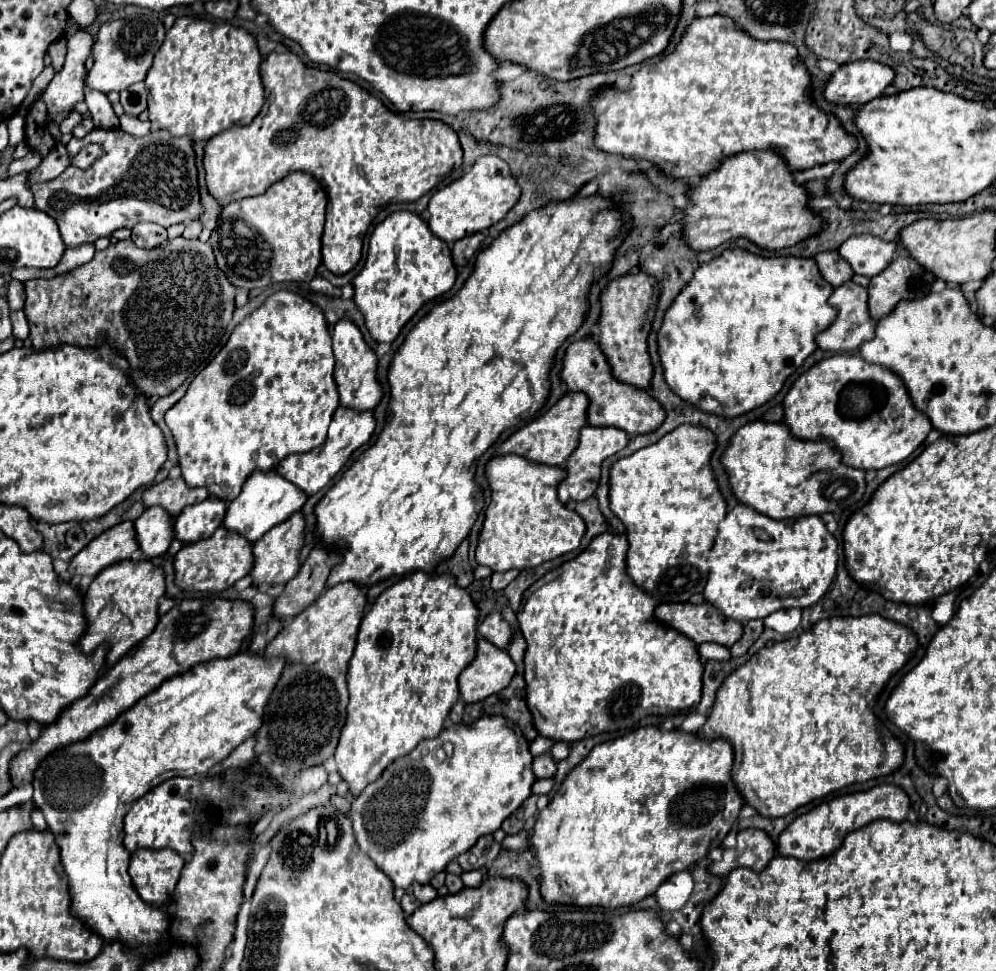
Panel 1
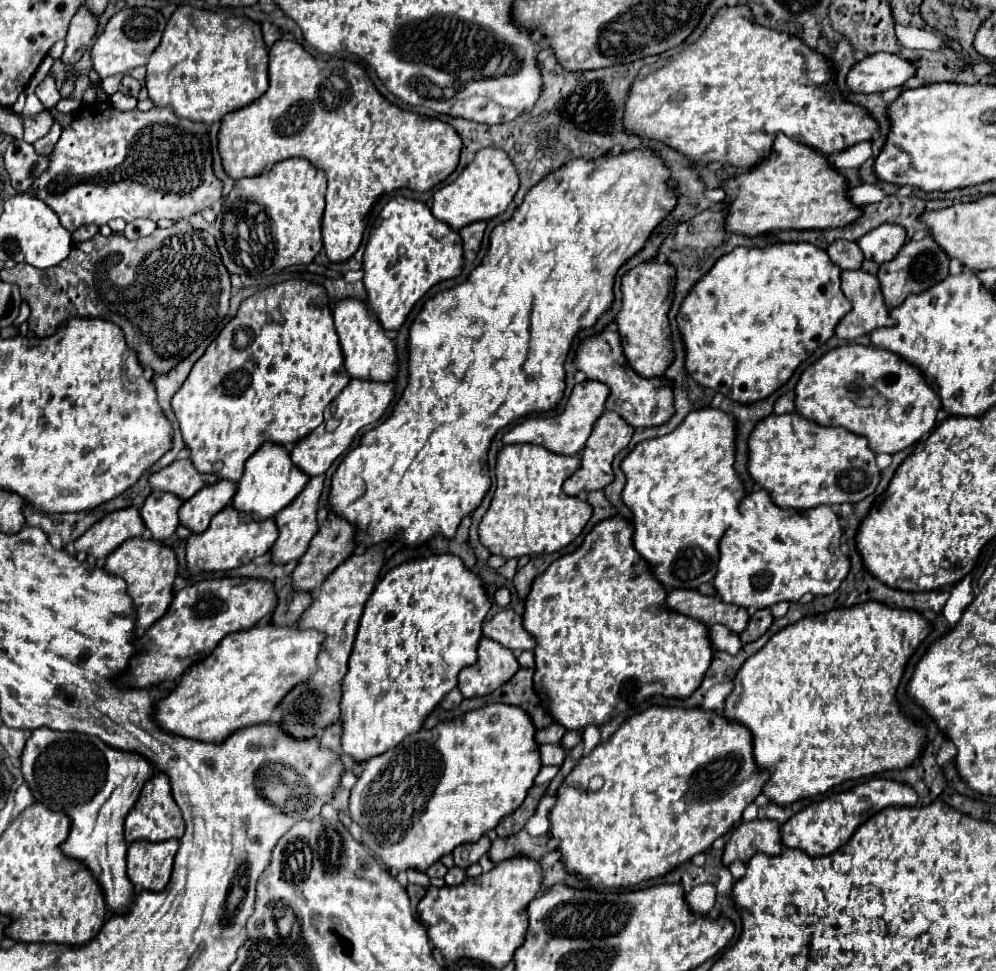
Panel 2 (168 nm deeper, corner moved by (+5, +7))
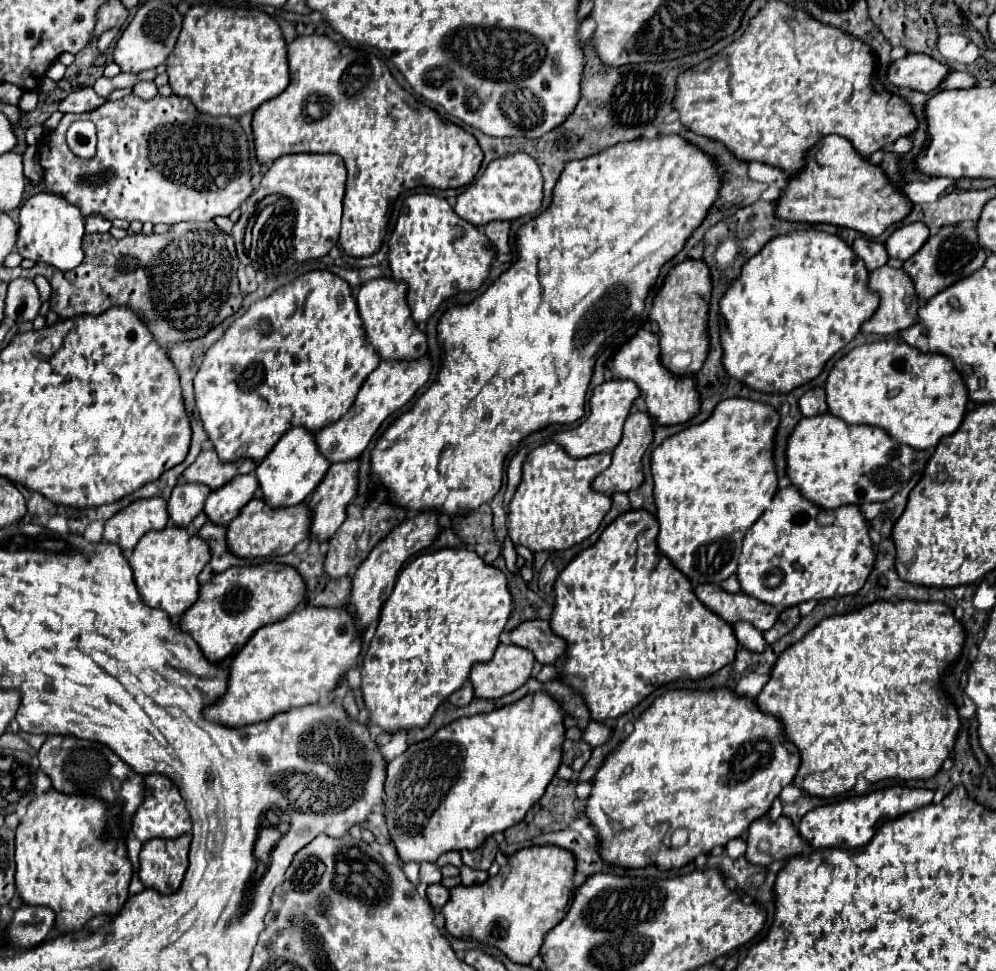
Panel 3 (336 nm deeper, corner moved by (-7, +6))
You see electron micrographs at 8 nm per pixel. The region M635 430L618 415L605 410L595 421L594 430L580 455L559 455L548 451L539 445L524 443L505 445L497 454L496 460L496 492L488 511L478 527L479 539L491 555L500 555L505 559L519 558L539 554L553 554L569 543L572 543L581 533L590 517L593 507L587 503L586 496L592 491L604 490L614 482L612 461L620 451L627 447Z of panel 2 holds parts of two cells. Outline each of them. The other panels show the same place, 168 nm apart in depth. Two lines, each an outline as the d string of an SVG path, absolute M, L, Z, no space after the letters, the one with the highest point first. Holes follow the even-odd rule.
M605 410L598 421L595 421L594 430L580 454L581 467L576 470L573 477L569 477L564 483L564 492L570 496L585 498L592 491L604 490L607 485L613 483L615 475L612 470L612 461L620 451L629 445L634 433L633 427L627 425L618 413Z
M505 445L495 464L496 492L478 527L479 539L491 555L505 559L539 554L553 554L581 533L593 507L586 498L567 495L564 483L581 467L580 455L559 455L539 445Z

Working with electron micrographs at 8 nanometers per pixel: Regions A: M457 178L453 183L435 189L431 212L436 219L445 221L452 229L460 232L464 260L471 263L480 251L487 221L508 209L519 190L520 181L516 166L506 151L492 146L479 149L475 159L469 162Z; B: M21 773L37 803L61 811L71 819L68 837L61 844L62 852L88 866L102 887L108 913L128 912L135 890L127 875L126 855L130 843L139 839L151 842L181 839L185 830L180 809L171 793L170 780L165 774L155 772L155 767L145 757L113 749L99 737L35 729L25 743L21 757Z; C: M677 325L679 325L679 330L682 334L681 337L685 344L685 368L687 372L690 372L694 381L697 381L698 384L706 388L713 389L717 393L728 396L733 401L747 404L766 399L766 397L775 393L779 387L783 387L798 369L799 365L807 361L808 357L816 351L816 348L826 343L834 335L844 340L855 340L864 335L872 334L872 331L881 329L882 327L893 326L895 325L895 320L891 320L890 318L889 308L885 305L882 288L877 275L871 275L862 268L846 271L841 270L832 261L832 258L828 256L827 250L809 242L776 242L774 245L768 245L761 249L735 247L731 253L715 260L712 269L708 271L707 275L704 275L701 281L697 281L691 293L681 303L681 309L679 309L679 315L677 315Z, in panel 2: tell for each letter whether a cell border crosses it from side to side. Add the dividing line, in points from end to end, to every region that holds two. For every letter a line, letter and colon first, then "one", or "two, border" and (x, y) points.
A: two, border (486, 222), (476, 220), (465, 224), (458, 230)
B: two, border (155, 772), (143, 784), (135, 802), (126, 813), (122, 833), (124, 840), (128, 844)
C: two, border (842, 270), (840, 287), (851, 308), (837, 323), (835, 334)

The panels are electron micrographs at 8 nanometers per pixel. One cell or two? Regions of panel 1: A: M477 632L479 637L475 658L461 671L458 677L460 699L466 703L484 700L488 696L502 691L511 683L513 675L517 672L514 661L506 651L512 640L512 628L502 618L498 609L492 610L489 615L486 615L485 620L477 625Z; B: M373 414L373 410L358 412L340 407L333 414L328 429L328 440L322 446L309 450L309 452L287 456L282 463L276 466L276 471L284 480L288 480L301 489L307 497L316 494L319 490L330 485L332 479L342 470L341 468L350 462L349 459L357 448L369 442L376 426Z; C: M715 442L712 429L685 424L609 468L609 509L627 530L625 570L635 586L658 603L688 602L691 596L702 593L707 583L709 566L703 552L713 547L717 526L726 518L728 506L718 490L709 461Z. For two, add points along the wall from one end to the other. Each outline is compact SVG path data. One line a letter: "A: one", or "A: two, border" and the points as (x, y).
A: two, border (479, 636), (485, 637), (497, 647), (505, 649)
B: one
C: one

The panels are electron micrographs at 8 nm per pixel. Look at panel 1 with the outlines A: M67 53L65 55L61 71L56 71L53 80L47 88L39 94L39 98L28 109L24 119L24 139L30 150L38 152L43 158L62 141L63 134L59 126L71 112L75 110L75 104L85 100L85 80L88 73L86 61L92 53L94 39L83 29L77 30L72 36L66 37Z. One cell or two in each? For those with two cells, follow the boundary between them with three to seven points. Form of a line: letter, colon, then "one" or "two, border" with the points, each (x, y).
A: one

